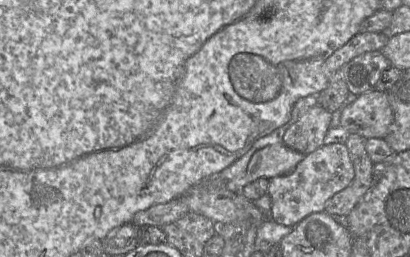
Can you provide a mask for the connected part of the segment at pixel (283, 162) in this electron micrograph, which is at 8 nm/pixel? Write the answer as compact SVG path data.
M284 145L266 146L256 151L251 157L246 171L225 183L232 192L241 193L249 183L259 179L272 179L292 172L304 159L305 155Z

